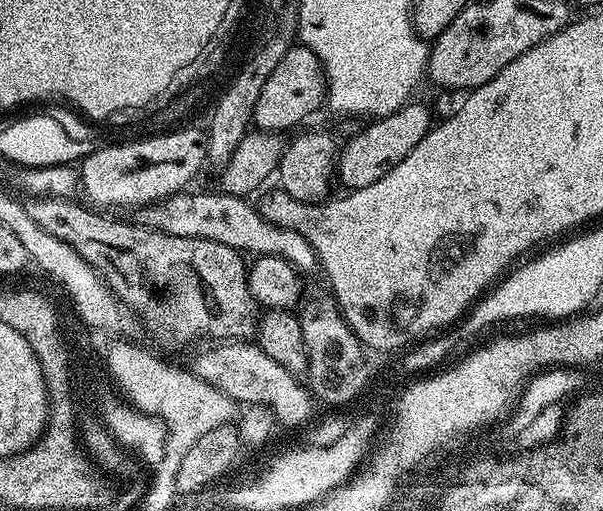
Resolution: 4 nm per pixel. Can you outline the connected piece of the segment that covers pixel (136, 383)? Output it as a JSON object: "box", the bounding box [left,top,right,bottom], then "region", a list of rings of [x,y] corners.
{"box":[104,339,240,461],"region":[[[118,339],[104,354],[104,364],[126,402],[145,414],[158,415],[167,425],[166,458],[178,461],[185,451],[204,433],[217,426],[233,424],[239,418],[240,407],[220,389],[205,383],[193,370],[173,367],[158,355]]]}

